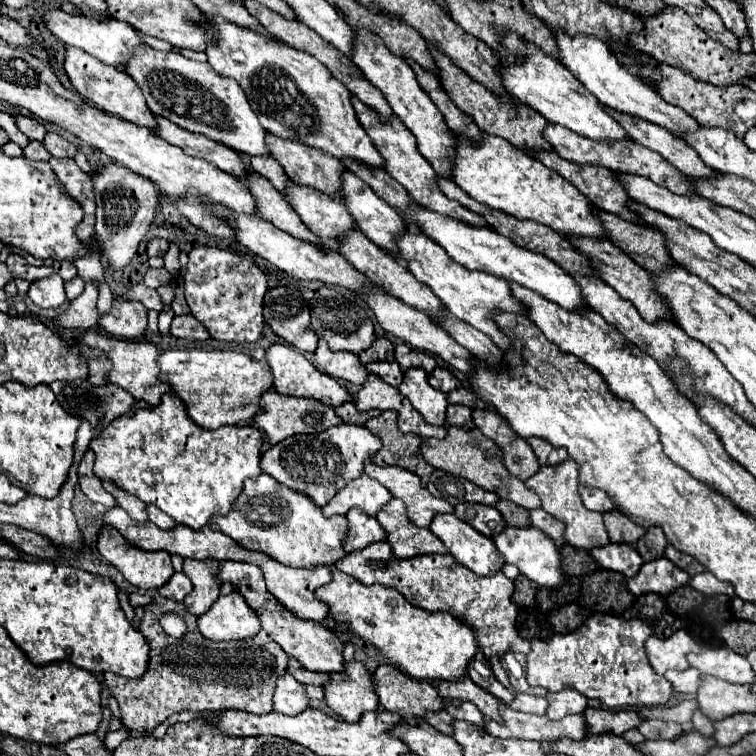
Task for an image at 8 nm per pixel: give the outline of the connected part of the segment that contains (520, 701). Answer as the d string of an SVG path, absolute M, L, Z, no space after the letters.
M516 693L510 707L516 711L524 711L524 713L544 715L546 713L546 699L536 697L536 695L528 695L528 693Z

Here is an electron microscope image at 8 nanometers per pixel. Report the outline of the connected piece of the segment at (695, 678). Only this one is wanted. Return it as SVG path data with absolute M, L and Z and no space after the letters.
M694 667L684 671L668 671L664 677L672 683L674 691L680 693L696 693L700 687L700 673Z

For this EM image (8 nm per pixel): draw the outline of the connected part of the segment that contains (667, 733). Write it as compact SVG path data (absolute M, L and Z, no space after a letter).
M642 721L638 725L638 731L646 739L676 739L682 733L682 727L678 723L664 723L664 721Z

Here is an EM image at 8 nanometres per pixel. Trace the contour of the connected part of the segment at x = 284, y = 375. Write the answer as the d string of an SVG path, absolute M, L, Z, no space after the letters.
M274 343L266 349L266 359L268 369L272 373L272 387L282 393L282 395L298 395L298 397L312 397L316 401L322 401L324 405L330 407L338 407L346 401L354 401L348 391L332 377L328 377L326 373L320 373L298 349L292 349L290 345L282 345L282 343Z

